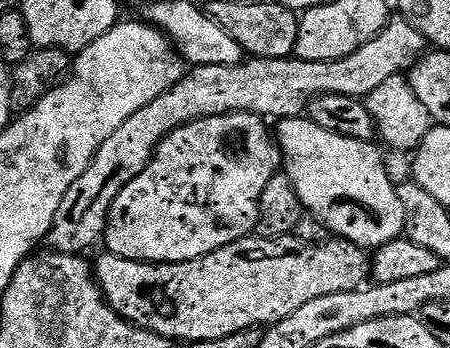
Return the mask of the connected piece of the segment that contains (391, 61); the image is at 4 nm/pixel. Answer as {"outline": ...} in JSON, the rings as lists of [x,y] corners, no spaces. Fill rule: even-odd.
{"outline":[[[395,16],[377,37],[369,40],[369,44],[357,48],[357,52],[353,52],[341,60],[322,62],[321,60],[301,60],[294,56],[289,58],[248,57],[241,64],[233,64],[232,66],[225,64],[191,66],[183,75],[183,79],[177,84],[173,84],[173,88],[169,88],[169,92],[157,96],[157,100],[153,100],[153,104],[145,104],[145,108],[141,108],[141,112],[133,112],[133,116],[129,116],[129,120],[125,120],[125,124],[121,124],[121,128],[117,128],[117,132],[113,132],[113,136],[109,136],[109,140],[105,140],[105,144],[101,144],[101,148],[93,156],[89,168],[85,168],[81,180],[77,180],[77,184],[73,184],[69,188],[69,192],[65,192],[65,200],[61,200],[61,208],[57,208],[53,228],[45,239],[46,245],[51,245],[48,247],[57,254],[82,255],[87,252],[83,250],[89,249],[98,238],[100,241],[106,235],[107,217],[111,211],[113,200],[117,200],[121,188],[125,188],[125,184],[129,184],[137,176],[141,176],[141,172],[145,172],[145,168],[155,154],[155,149],[177,128],[202,118],[221,116],[222,114],[257,114],[264,120],[298,118],[310,107],[312,100],[320,98],[322,94],[336,94],[337,96],[349,96],[363,100],[373,92],[373,88],[385,84],[385,80],[389,80],[389,76],[397,76],[410,71],[424,53],[423,33],[408,18]]]}

